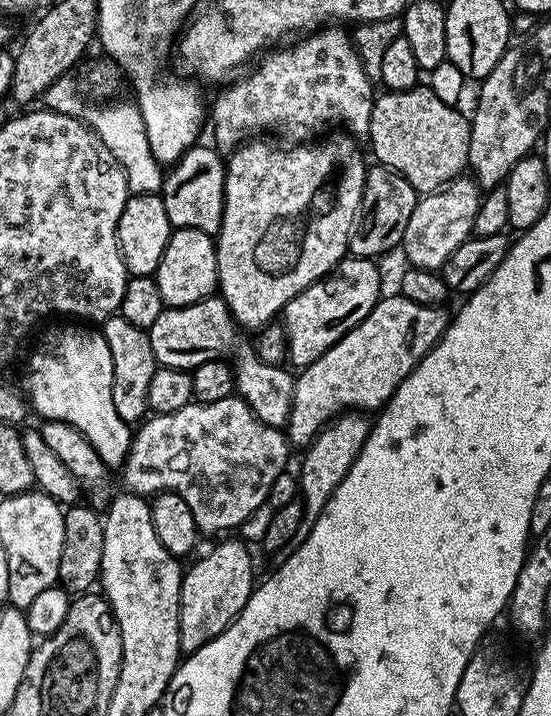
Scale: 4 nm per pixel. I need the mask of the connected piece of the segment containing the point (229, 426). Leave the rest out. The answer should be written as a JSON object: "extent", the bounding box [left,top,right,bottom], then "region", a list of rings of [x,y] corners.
{"extent":[124,395,289,533],"region":[[[239,395],[218,402],[193,402],[170,414],[152,414],[135,429],[128,456],[124,459],[124,484],[129,493],[151,498],[157,492],[173,492],[190,506],[194,522],[201,533],[239,529],[254,510],[266,503],[274,478],[289,467],[288,437],[281,429],[266,426]]]}

